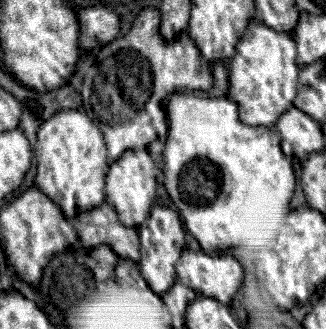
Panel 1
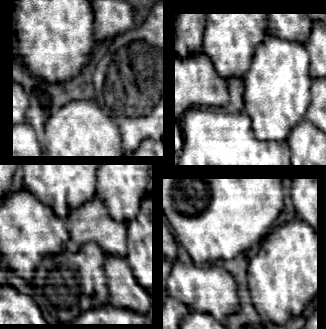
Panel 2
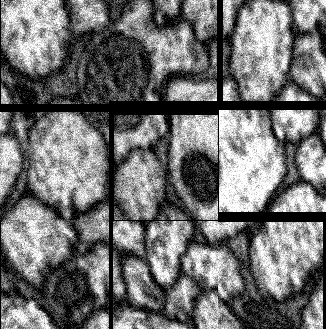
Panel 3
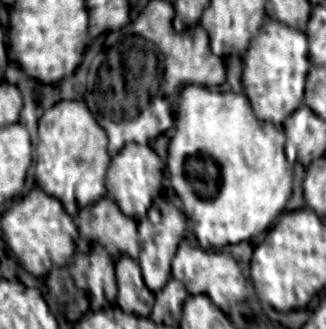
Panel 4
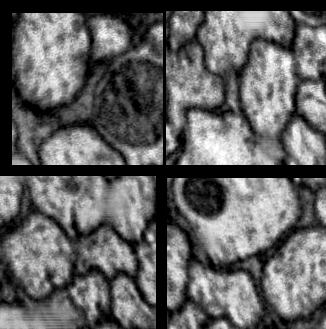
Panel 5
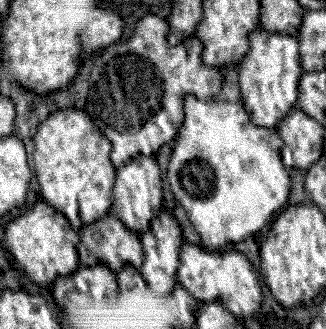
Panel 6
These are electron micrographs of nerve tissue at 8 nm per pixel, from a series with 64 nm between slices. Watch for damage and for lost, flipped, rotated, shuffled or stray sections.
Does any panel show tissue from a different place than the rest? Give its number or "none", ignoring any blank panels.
none

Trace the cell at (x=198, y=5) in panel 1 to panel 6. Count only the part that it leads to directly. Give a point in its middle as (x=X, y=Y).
(x=231, y=10)

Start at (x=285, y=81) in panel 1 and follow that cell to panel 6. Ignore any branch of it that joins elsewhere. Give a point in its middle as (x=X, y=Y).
(x=269, y=76)

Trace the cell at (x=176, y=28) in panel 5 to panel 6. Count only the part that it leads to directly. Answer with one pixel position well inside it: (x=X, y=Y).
(x=187, y=12)

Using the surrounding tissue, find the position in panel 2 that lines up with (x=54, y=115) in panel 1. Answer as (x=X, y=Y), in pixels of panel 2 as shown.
(x=63, y=107)

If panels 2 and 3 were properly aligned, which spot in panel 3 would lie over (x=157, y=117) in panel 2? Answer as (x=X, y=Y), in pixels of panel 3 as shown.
(x=143, y=125)

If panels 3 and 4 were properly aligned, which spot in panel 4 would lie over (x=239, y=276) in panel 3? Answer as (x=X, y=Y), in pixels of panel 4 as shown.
(x=238, y=282)

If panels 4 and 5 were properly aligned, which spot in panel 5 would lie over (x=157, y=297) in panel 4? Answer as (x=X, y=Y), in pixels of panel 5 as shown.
(x=172, y=316)

